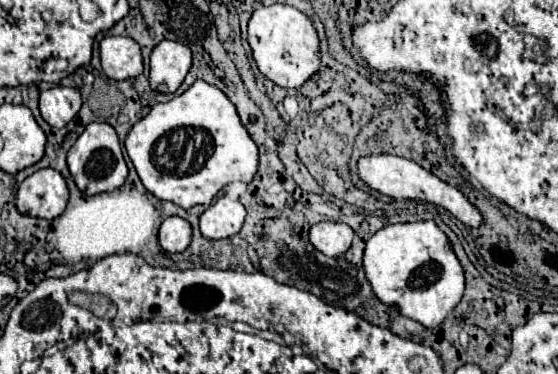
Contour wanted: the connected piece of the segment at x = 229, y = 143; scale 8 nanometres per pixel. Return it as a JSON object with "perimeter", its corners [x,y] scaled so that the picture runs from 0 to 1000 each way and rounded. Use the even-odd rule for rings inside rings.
{"perimeter":[[[349,214],[349,225],[324,257],[278,278],[271,299],[235,342],[228,364],[228,412],[256,497],[285,535],[310,540],[324,556],[342,556],[349,545],[375,551],[392,508],[425,481],[446,492],[464,449],[461,385],[432,332],[418,273],[389,230],[378,230],[367,214]]]}

